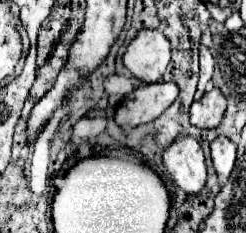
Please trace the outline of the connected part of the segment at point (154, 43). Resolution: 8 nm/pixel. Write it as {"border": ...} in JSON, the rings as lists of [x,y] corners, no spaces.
{"border":[[[140,30],[128,44],[124,66],[142,82],[158,82],[170,62],[170,42],[160,30]]]}

